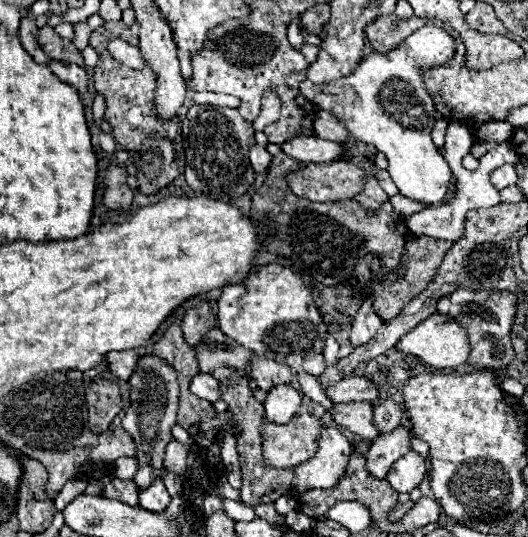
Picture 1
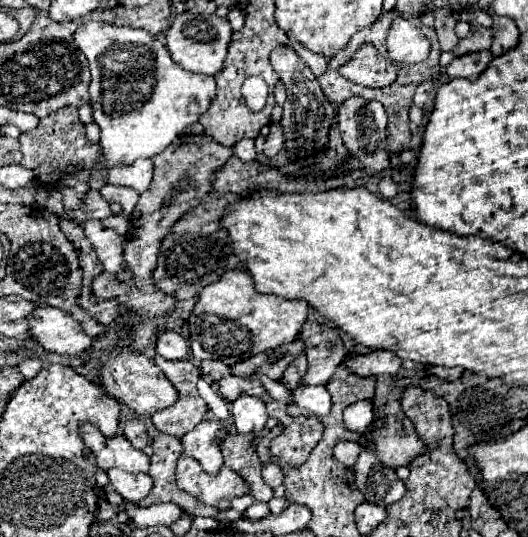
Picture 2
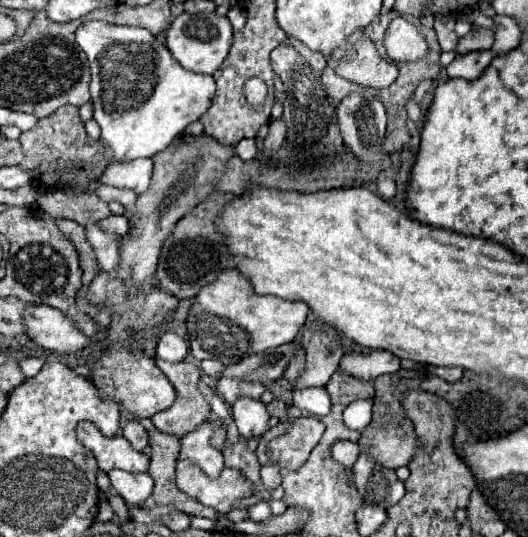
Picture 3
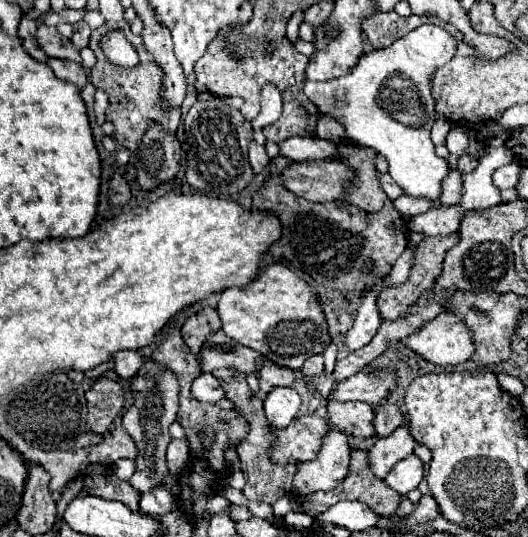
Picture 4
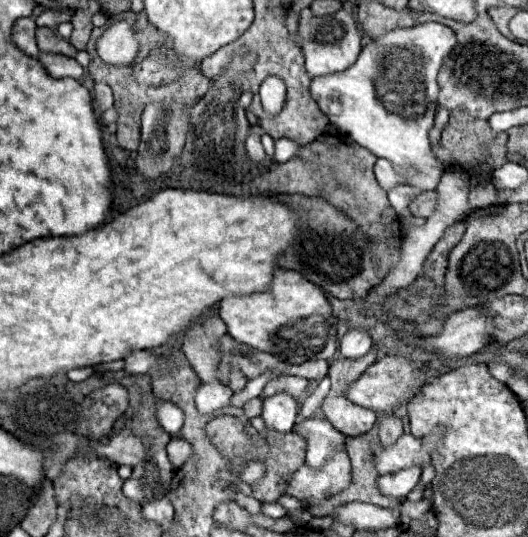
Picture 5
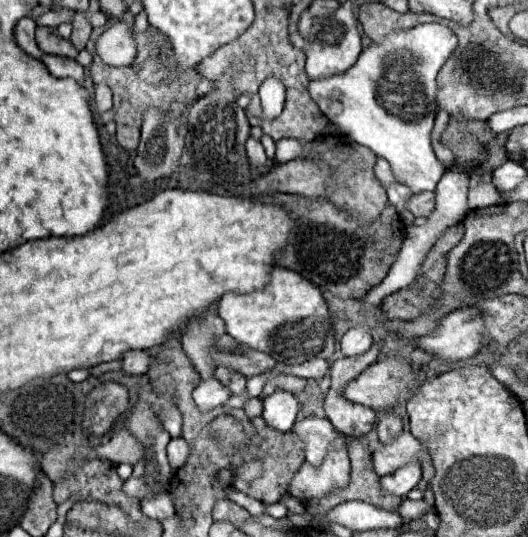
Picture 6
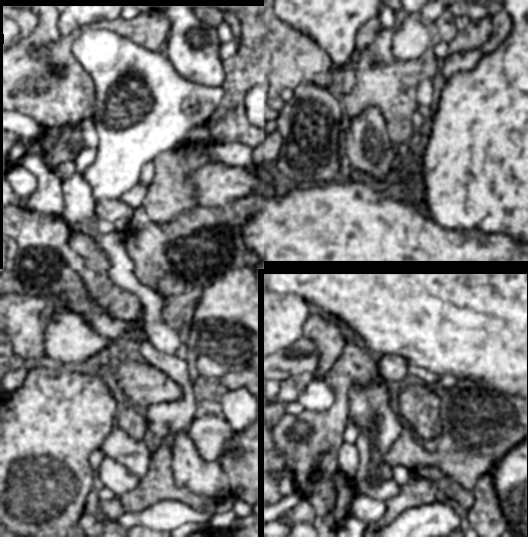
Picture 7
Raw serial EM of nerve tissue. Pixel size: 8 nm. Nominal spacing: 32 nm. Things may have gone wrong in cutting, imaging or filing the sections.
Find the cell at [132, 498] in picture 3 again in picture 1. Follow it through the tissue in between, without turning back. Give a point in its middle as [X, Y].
[407, 474]

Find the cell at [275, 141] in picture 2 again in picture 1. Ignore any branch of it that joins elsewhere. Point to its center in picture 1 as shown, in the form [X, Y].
[260, 159]

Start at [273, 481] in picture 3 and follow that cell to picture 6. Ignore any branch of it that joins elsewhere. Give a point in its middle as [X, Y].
[250, 471]

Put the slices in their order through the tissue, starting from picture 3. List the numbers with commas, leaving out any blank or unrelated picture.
3, 2, 5, 6, 7, 4, 1

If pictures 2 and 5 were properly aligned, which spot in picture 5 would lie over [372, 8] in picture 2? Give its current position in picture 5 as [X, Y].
[155, 8]

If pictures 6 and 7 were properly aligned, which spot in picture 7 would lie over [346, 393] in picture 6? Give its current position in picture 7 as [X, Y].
[175, 393]

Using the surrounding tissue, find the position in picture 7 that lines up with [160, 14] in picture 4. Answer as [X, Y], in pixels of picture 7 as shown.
[367, 6]

